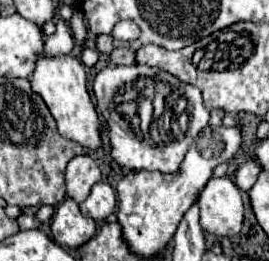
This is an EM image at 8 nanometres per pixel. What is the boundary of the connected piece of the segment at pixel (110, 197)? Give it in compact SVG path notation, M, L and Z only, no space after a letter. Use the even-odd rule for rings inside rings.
M96 183L90 195L80 203L80 211L94 221L104 221L110 213L116 213L116 191L108 183Z

